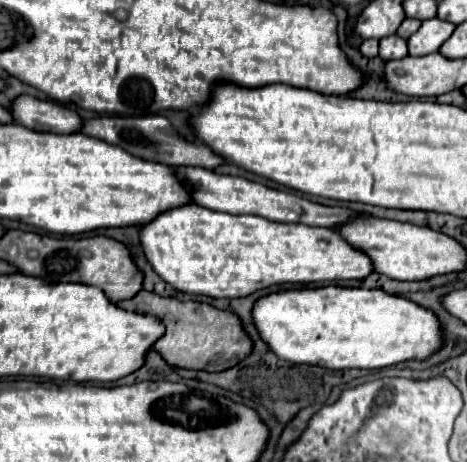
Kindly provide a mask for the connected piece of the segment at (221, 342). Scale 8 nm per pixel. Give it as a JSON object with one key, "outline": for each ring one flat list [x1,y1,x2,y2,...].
{"outline":[[139,290,133,298,117,302,117,306,137,314,151,314,165,324,165,334,151,346,151,350,159,352,169,366,221,372,235,366,251,352,251,340,243,332,239,318,231,312,217,310,209,304,179,302,175,298,161,298,153,292]]}

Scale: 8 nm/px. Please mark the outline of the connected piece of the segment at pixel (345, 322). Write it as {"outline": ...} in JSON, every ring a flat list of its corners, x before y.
{"outline":[[323,286,323,288,299,288,299,290,279,290,267,296,261,296,253,310,253,324,261,340,281,358,293,364,315,364,331,370,347,368,385,368,397,362,427,358,443,344,439,330,439,320,433,312,417,306,415,302,387,294,383,290,367,288,341,288,341,286]]}

